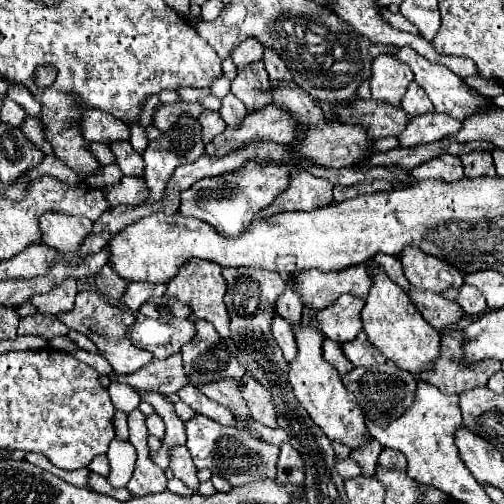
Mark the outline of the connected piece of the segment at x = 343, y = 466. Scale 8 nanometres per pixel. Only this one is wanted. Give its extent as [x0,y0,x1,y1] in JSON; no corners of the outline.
[337,458,361,480]

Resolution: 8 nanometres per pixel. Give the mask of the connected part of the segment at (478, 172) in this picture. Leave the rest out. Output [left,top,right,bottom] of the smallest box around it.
[459,152,495,178]

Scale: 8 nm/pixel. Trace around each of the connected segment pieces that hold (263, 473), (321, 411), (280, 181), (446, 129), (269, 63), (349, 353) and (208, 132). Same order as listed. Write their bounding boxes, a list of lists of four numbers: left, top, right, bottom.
[[185,416,279,486],[289,322,373,450],[179,166,295,238],[399,112,461,146],[263,50,293,82],[343,332,387,366],[199,112,227,144]]

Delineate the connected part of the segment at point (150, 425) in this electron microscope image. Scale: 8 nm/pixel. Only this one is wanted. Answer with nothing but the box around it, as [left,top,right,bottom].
[147,414,165,438]

